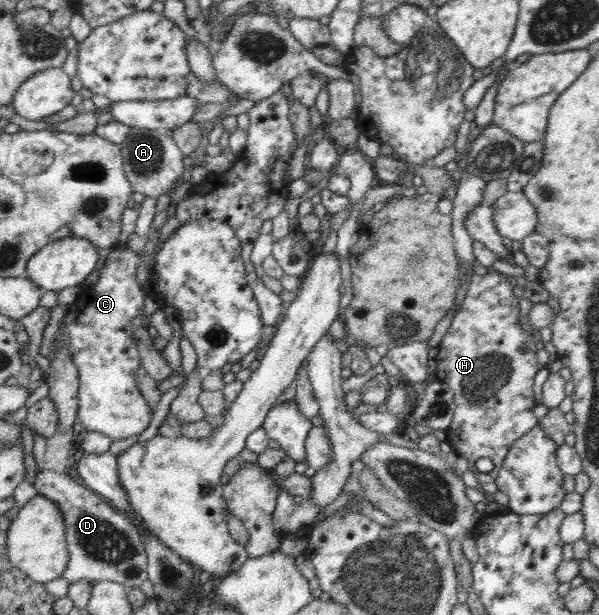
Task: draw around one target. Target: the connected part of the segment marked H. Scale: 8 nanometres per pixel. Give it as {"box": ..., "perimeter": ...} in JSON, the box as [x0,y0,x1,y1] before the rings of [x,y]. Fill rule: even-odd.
{"box":[432,270,543,484],"perimeter":[[[493,270],[484,275],[473,273],[466,299],[438,346],[436,371],[432,376],[452,389],[456,402],[452,423],[445,431],[445,441],[468,461],[466,466],[481,484],[494,482],[510,448],[520,437],[538,427],[539,420],[532,413],[536,405],[532,385],[536,374],[543,367],[537,360],[536,352],[536,341],[520,327],[520,307],[514,296],[513,280]],[[480,457],[488,457],[493,461],[494,468],[490,472],[482,473],[476,469],[474,463]]]}

